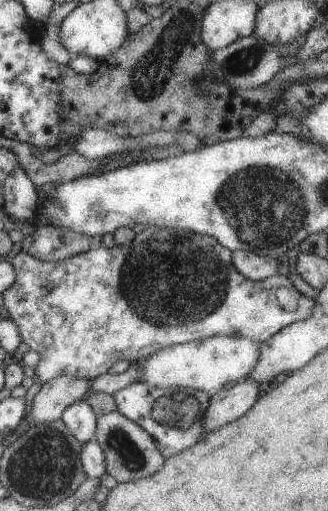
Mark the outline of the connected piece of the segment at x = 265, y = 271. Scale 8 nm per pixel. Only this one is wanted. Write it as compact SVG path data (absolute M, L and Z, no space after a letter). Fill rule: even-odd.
M231 251L231 264L243 277L251 281L277 275L278 260L243 251Z

